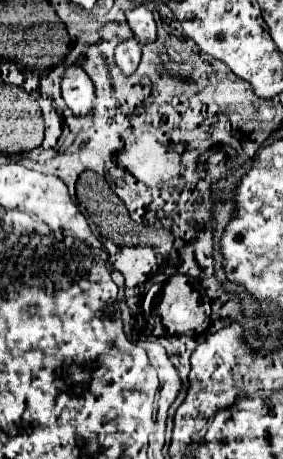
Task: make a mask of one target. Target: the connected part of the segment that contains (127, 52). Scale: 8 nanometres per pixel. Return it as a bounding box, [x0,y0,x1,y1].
[115,38,141,76]

